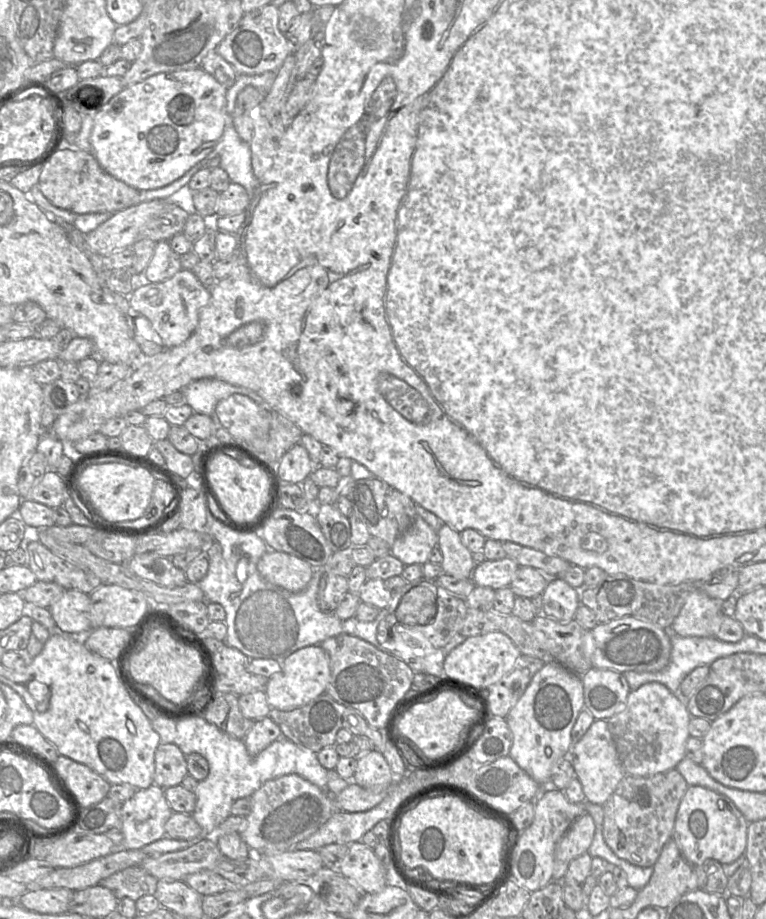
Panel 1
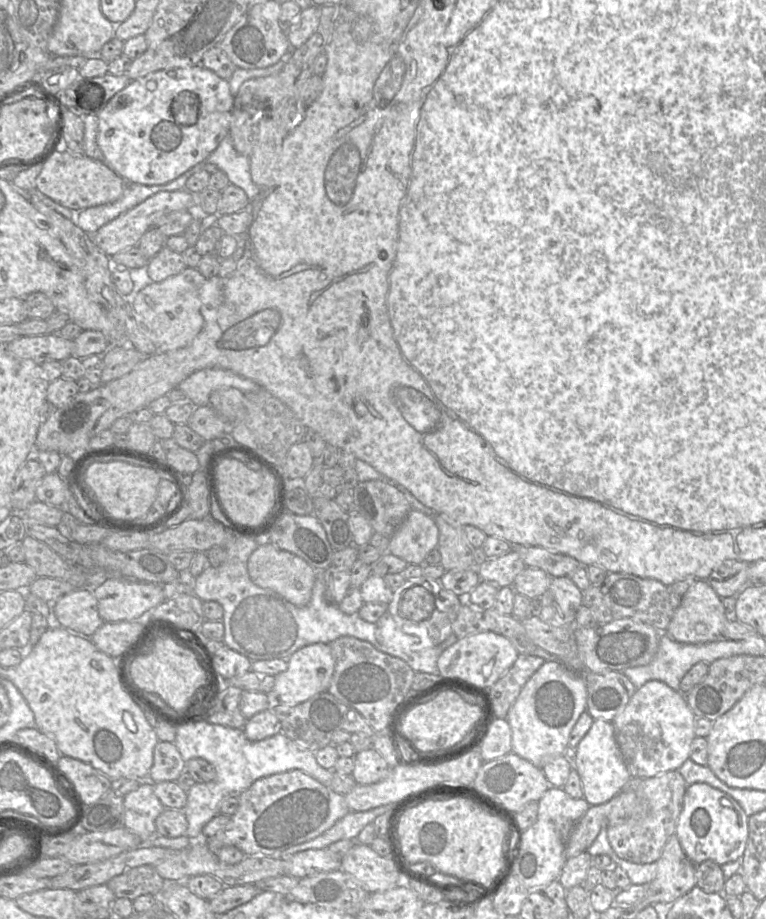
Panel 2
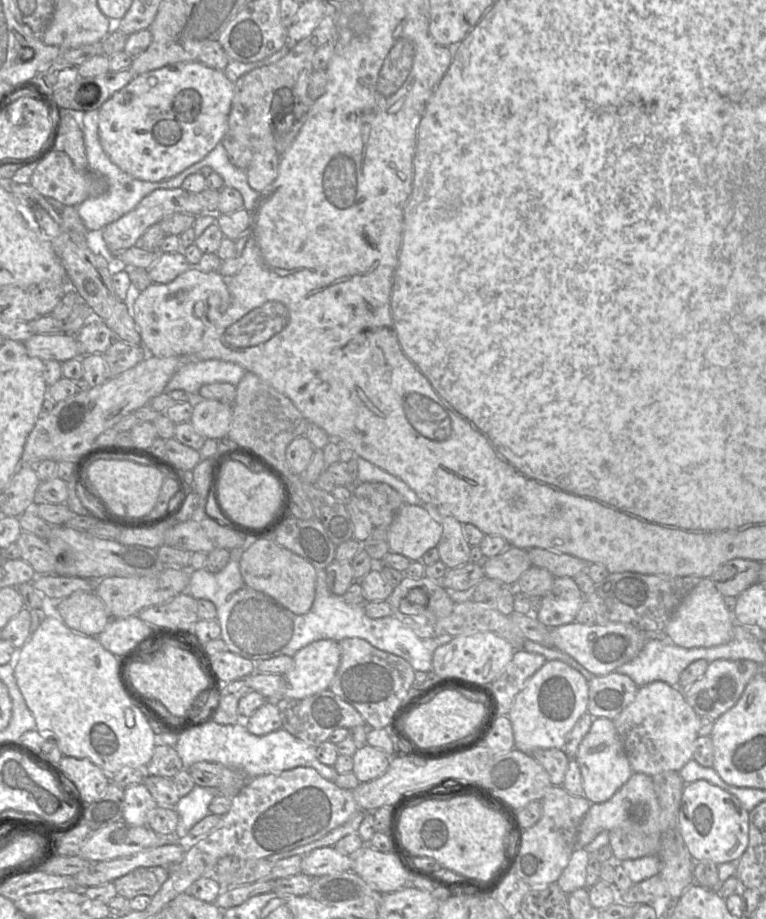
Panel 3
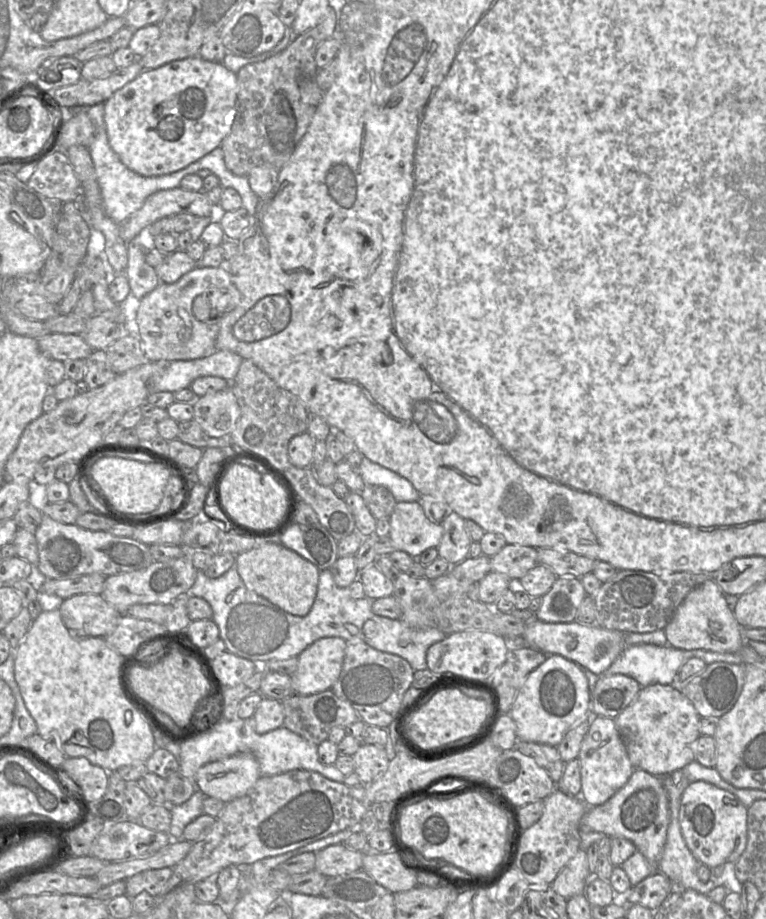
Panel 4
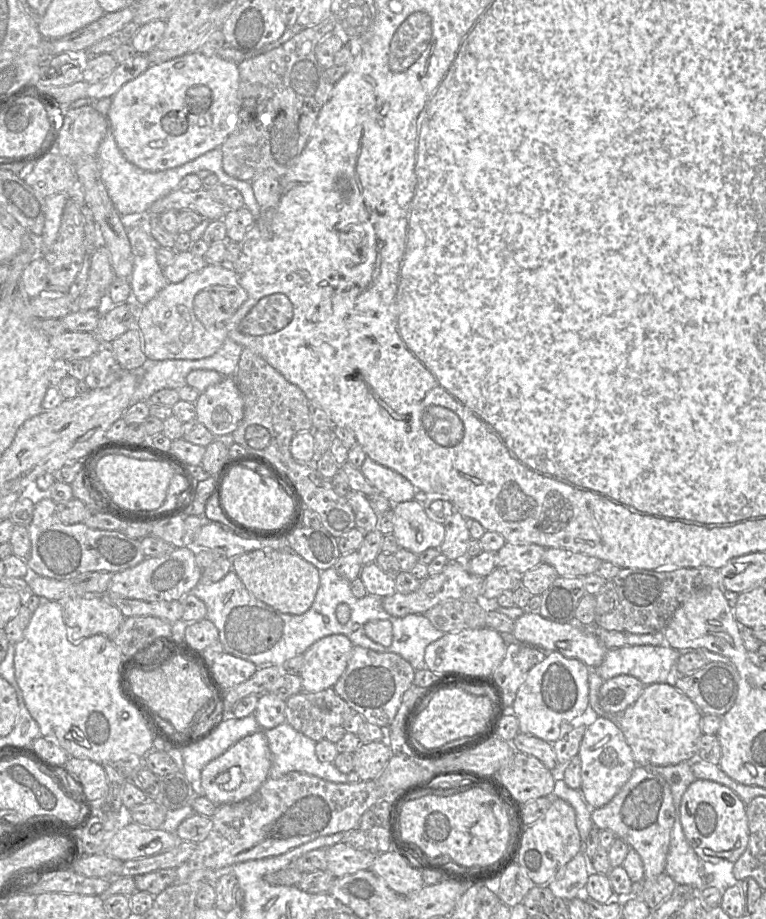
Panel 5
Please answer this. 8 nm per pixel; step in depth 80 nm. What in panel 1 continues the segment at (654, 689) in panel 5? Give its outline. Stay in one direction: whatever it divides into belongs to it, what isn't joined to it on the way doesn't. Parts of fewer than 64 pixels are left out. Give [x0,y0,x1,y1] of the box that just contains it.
[607,682,691,777]

